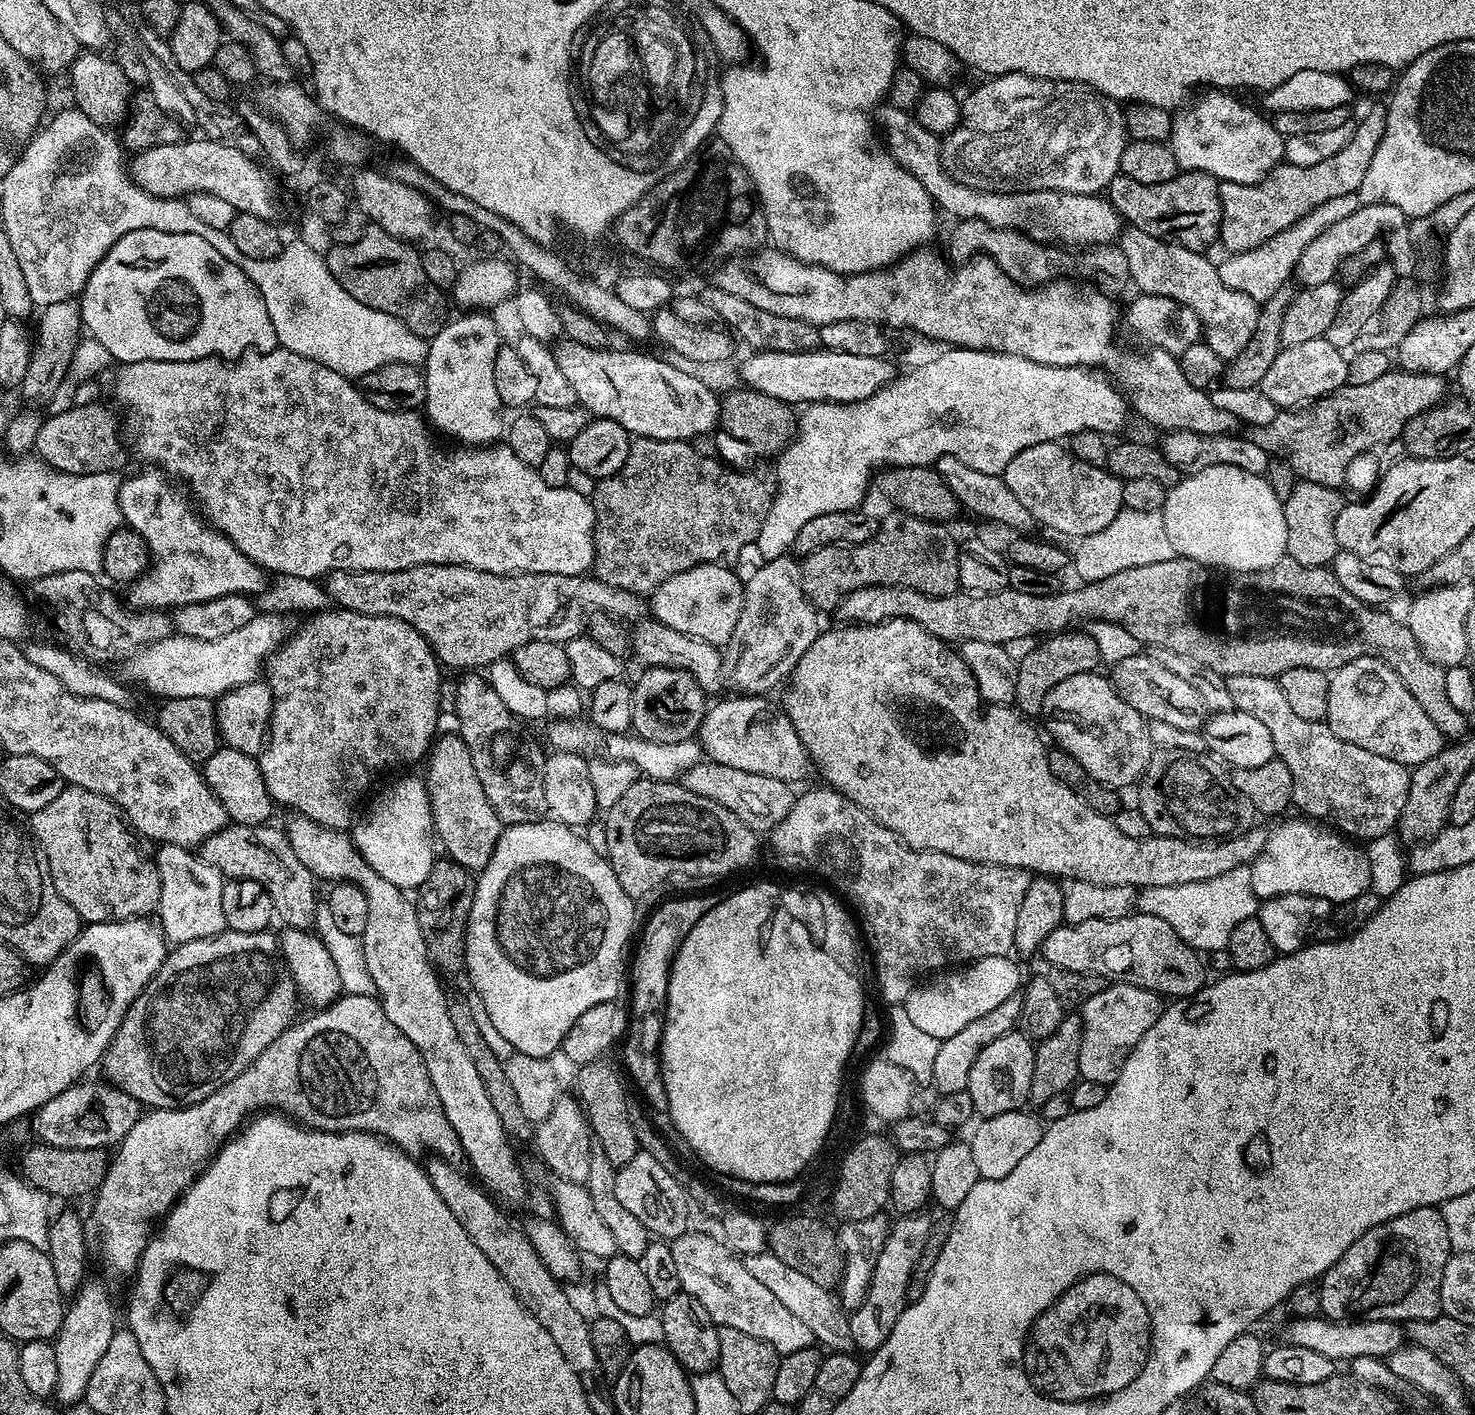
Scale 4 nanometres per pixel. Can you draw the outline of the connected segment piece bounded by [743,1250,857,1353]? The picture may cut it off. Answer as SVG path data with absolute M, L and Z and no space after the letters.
M767 1250L758 1255L745 1257L743 1261L746 1270L749 1270L750 1274L762 1283L762 1286L765 1286L766 1290L769 1290L786 1310L790 1311L790 1314L794 1314L809 1327L813 1339L819 1345L829 1351L840 1353L853 1353L857 1349L850 1331L849 1315L831 1289L811 1281L806 1274L802 1274L796 1267L787 1266L786 1262L782 1262L780 1258Z

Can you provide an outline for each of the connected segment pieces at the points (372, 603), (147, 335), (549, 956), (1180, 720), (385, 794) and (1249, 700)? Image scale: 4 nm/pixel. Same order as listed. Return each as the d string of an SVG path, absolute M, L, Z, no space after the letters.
M423 564L417 568L407 568L406 570L394 570L393 572L329 572L326 577L326 591L328 599L333 605L345 608L358 614L370 614L371 616L389 616L390 618L402 618L402 622L410 622L418 634L422 634L432 645L433 652L436 653L437 660L445 669L464 668L460 670L484 670L496 660L503 660L511 657L513 652L517 652L526 642L558 642L565 645L569 640L576 639L586 628L586 614L584 611L603 610L612 614L616 611L623 600L626 600L625 593L614 589L609 584L604 584L601 580L593 578L591 575L567 576L566 574L538 574L537 572L513 572L511 574L501 574L498 572L483 572L474 570L466 566L454 566L453 564Z
M134 230L130 234L118 238L118 242L114 242L114 246L110 246L110 250L94 266L78 301L83 327L86 329L87 335L106 346L113 361L120 364L133 364L147 360L190 362L209 358L232 362L253 350L257 353L272 352L278 346L274 334L274 322L270 322L270 314L266 314L266 302L260 291L254 286L254 282L250 282L250 278L246 278L244 271L236 265L235 259L229 258L219 248L210 242L205 242L203 238L198 238L198 234L166 234L166 230Z
M545 818L534 822L533 824L509 824L503 829L498 838L498 842L494 846L494 854L490 858L490 862L484 871L479 873L478 879L476 881L476 893L474 894L474 902L472 903L472 909L468 915L468 926L464 929L464 963L463 967L468 968L468 976L472 979L472 988L476 991L476 996L480 999L479 1007L482 1009L484 1007L483 1015L486 1017L488 1015L488 1020L492 1023L492 1028L505 1040L506 1043L512 1047L511 1051L513 1053L521 1052L527 1056L533 1056L534 1058L548 1058L553 1054L552 1051L559 1049L563 1045L564 1039L568 1031L574 1026L574 1022L578 1022L578 1018L582 1014L586 1014L586 1010L590 1010L590 1006L598 1006L602 1002L607 1000L616 1000L619 997L620 983L625 983L626 980L626 960L624 964L624 951L628 948L628 939L632 936L632 927L636 924L636 911L638 911L637 905L632 902L630 897L627 896L626 890L622 890L622 882L618 882L618 874L614 874L611 864L608 862L608 857L603 857L590 846L590 842L584 834L581 834L575 827L569 826L567 824L560 823L559 820L555 818Z
M1124 656L1110 671L1110 679L1116 693L1138 714L1148 720L1170 722L1170 726L1179 726L1182 730L1200 730L1204 727L1206 707L1197 690L1173 671L1166 670L1159 659L1148 656Z
M408 776L382 791L368 814L353 827L352 841L363 860L382 878L405 890L416 890L424 884L436 861L436 835L427 783Z
M1242 674L1231 677L1227 683L1232 691L1233 705L1237 709L1252 712L1254 718L1258 718L1258 722L1263 722L1266 730L1270 730L1270 738L1274 738L1276 756L1292 775L1292 804L1300 807L1305 817L1316 822L1328 822L1328 819L1332 819L1331 823L1345 837L1355 838L1357 841L1364 840L1360 842L1379 840L1389 835L1399 825L1412 781L1409 769L1405 765L1390 758L1382 758L1382 754L1370 754L1370 750L1362 750L1362 746L1354 746L1338 738L1328 728L1327 723L1298 718L1298 714L1290 710L1286 694L1282 694L1279 679Z

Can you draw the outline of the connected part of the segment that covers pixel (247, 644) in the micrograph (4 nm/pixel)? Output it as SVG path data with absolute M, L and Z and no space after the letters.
M257 614L250 622L246 622L246 626L242 626L242 630L233 630L232 633L225 634L223 638L203 640L171 634L172 636L164 636L161 640L153 639L129 659L133 660L128 664L128 676L144 684L146 691L153 692L154 695L160 696L159 698L170 700L174 698L206 698L207 700L219 698L231 688L248 684L261 675L262 665L285 639L284 620L285 617L280 614Z

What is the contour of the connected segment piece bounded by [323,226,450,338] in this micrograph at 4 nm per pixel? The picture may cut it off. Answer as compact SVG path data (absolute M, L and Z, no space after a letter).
M369 226L358 242L332 244L329 252L323 253L330 274L350 294L374 310L382 310L398 318L414 334L425 338L437 336L449 319L448 304L444 301L445 293L422 270L420 252L409 241L399 240L382 229Z

